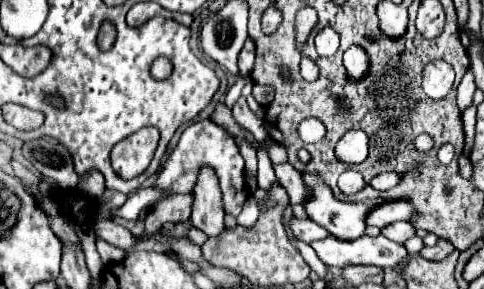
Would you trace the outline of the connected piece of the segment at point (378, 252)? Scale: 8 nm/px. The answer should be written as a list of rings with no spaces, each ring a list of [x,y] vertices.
[[[328,236],[326,240],[318,240],[312,244],[318,258],[326,266],[348,266],[348,264],[366,264],[380,268],[396,268],[408,258],[408,252],[402,244],[394,244],[386,236],[360,236],[356,240],[338,240]]]

